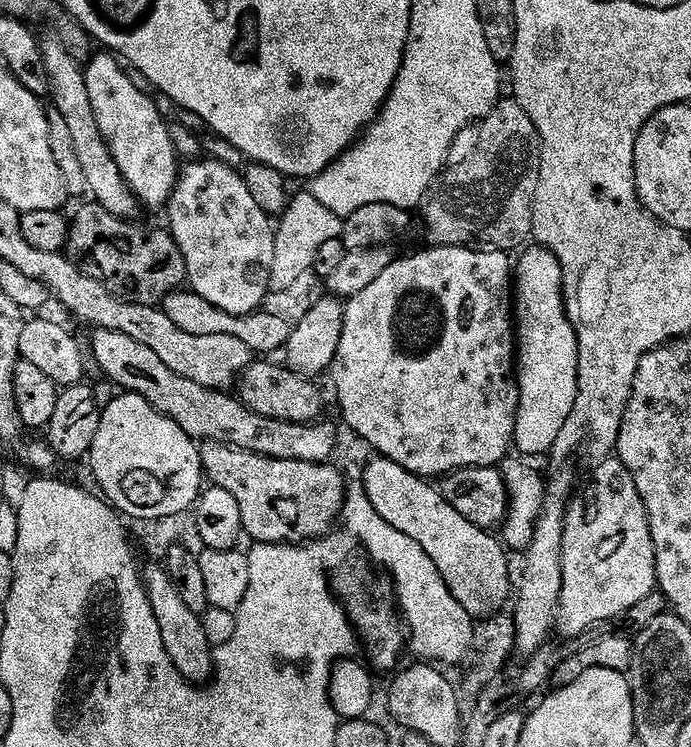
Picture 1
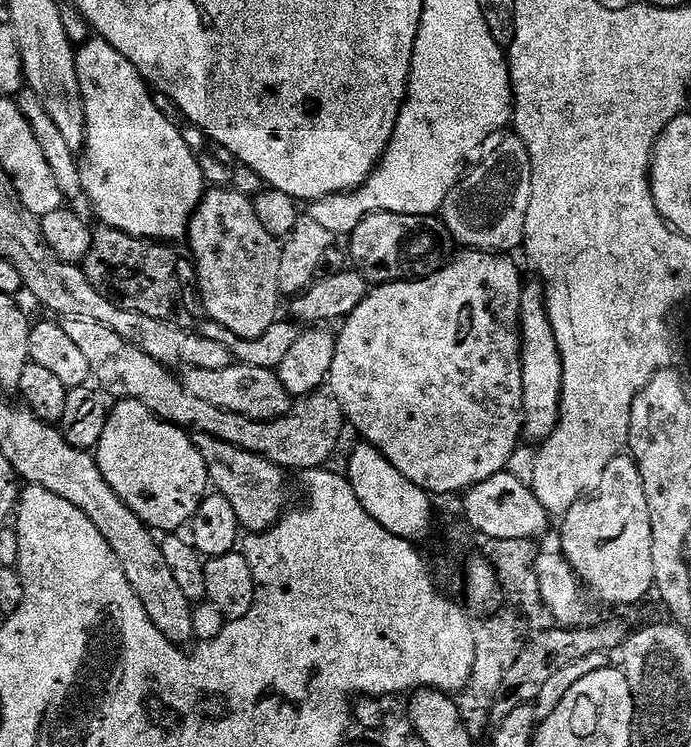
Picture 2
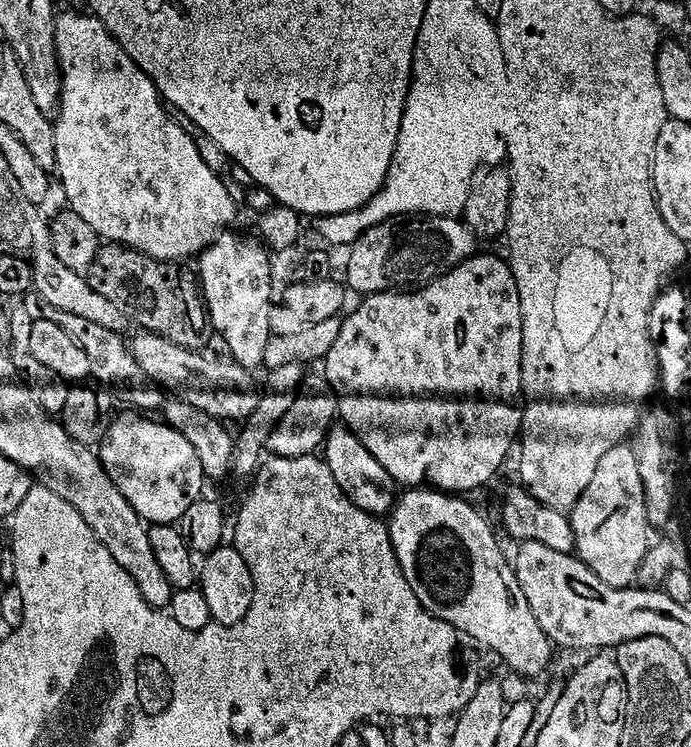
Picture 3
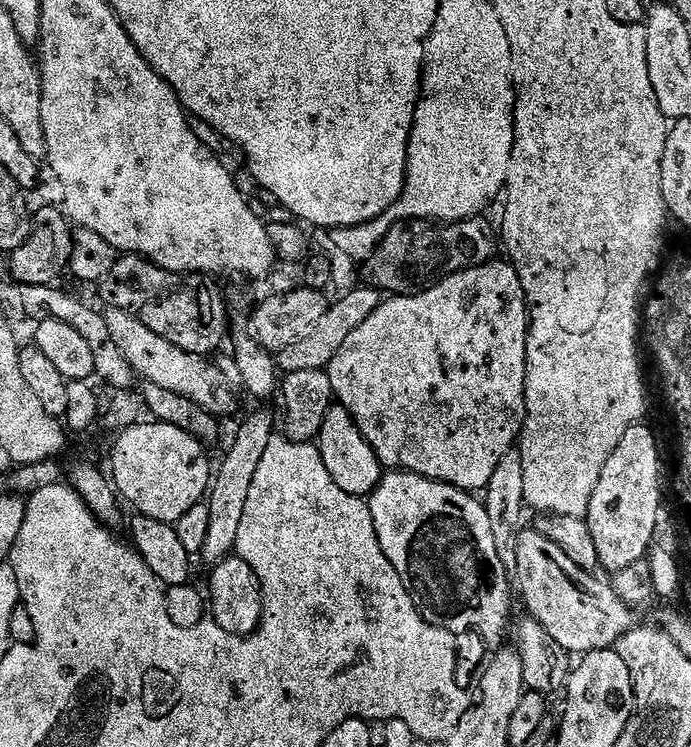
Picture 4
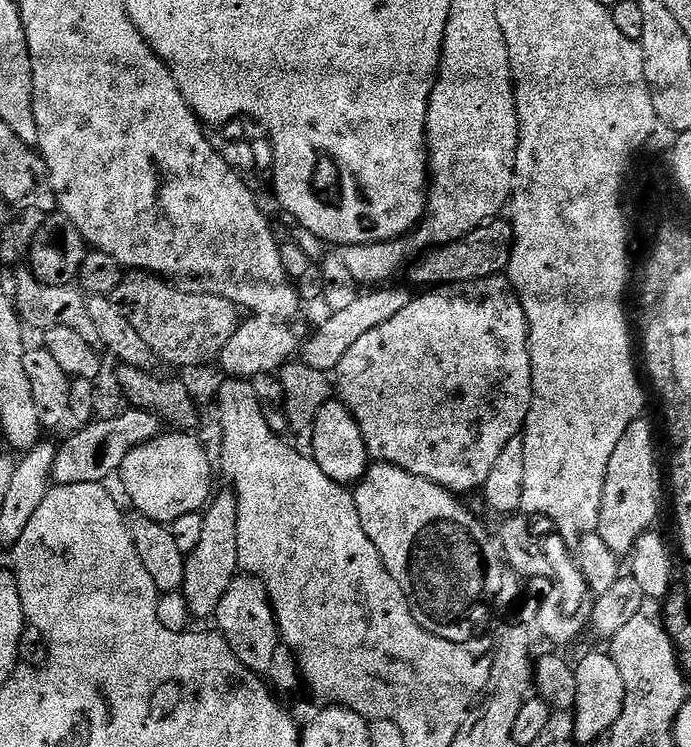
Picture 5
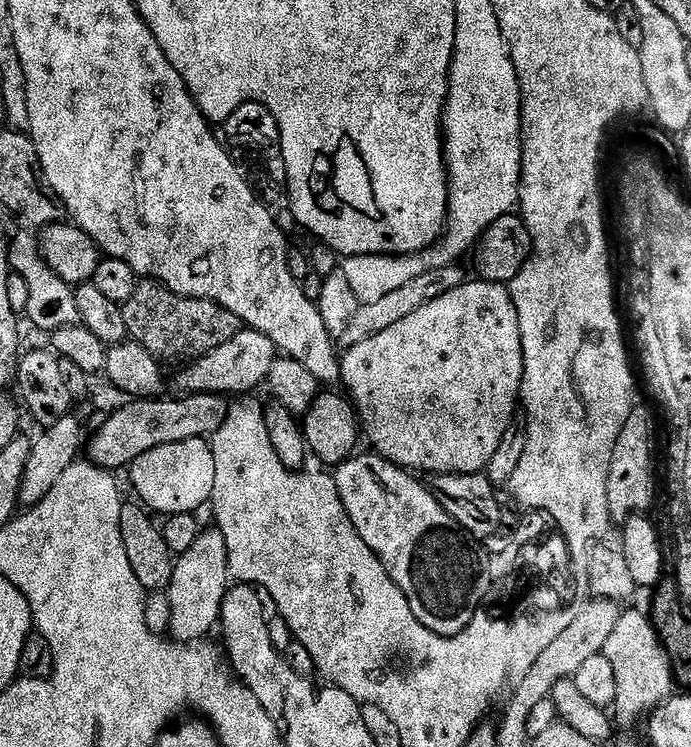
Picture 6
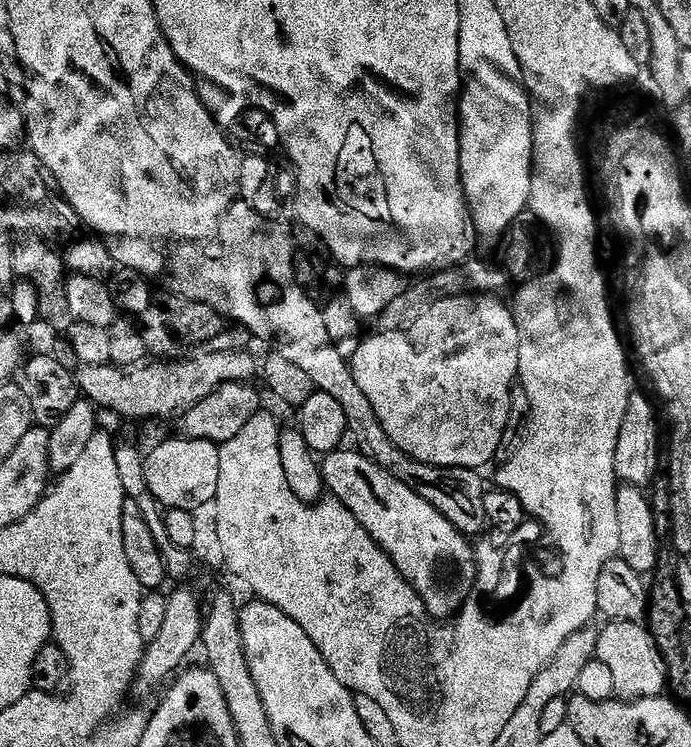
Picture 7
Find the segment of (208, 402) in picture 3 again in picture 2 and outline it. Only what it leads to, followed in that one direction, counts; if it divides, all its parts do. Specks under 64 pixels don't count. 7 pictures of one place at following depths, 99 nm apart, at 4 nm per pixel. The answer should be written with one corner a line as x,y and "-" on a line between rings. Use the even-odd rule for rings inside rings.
233,363
226,370
198,370
184,368
182,372
184,388
194,398
210,402
222,410
242,414
251,420
276,420
292,411
294,397
282,386
279,375
271,368
259,368
249,364

